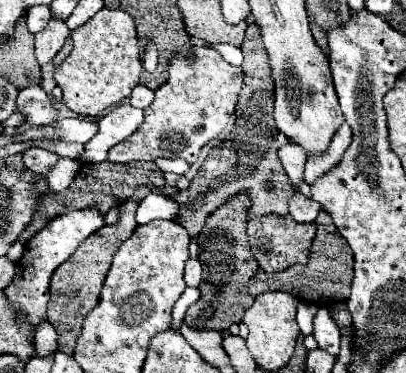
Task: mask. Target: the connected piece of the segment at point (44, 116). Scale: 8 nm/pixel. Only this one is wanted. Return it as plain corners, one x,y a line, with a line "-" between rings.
27,85
19,89
17,107
27,115
27,123
19,127
19,133
41,127
45,123
55,121
57,109
53,105
53,99
39,87
39,85

